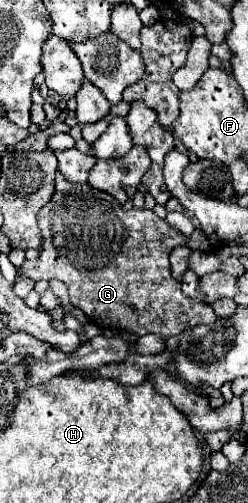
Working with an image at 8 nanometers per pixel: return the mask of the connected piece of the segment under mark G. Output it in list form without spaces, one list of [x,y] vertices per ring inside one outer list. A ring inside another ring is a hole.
[[[60,172],[56,174],[56,192],[52,200],[40,210],[38,214],[38,226],[44,236],[42,254],[38,260],[24,262],[18,270],[20,276],[32,278],[32,280],[62,280],[70,294],[70,304],[74,308],[80,308],[92,324],[116,332],[136,332],[138,336],[156,334],[164,342],[172,336],[182,334],[186,328],[198,326],[198,324],[212,324],[216,320],[216,314],[212,306],[192,300],[182,294],[180,282],[172,278],[170,274],[170,252],[188,242],[190,246],[194,240],[188,240],[172,228],[166,220],[158,218],[152,210],[138,210],[132,208],[130,212],[124,212],[120,202],[114,200],[106,192],[98,192],[90,188],[88,184],[72,184],[66,182]]]

